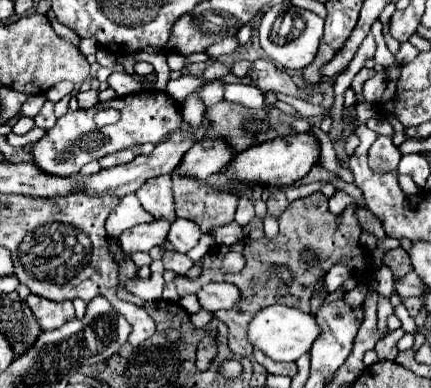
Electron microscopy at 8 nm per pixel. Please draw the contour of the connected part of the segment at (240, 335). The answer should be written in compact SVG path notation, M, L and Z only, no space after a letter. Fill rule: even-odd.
M315 193L311 197L301 197L295 199L279 217L279 233L273 239L241 239L235 245L219 245L213 251L209 251L203 257L203 273L199 279L189 281L185 277L177 277L175 279L175 287L179 295L189 295L189 293L197 293L199 287L207 285L209 281L227 281L233 283L239 293L241 299L239 303L229 309L229 311L219 311L215 313L215 317L219 317L223 323L227 323L229 327L229 349L237 355L247 357L253 363L253 347L251 343L245 339L247 337L247 325L251 323L253 315L259 313L259 309L269 307L271 299L279 299L279 295L267 295L267 291L259 291L261 285L265 285L265 277L273 277L277 281L277 267L287 267L291 273L291 279L287 283L287 301L293 301L297 305L289 305L289 307L297 307L297 309L305 309L305 297L309 297L309 293L313 293L315 289L315 281L323 277L325 273L325 265L329 263L345 263L349 265L351 271L355 273L363 273L365 267L369 265L369 255L363 249L363 245L359 243L359 233L361 233L361 225L353 213L353 205L349 205L343 213L343 223L337 223L335 215L327 209L327 197L323 193ZM229 251L237 251L245 257L245 269L241 273L223 273L221 271L221 261ZM303 253L307 253L307 257L315 259L313 267L307 267L307 263L303 261Z

